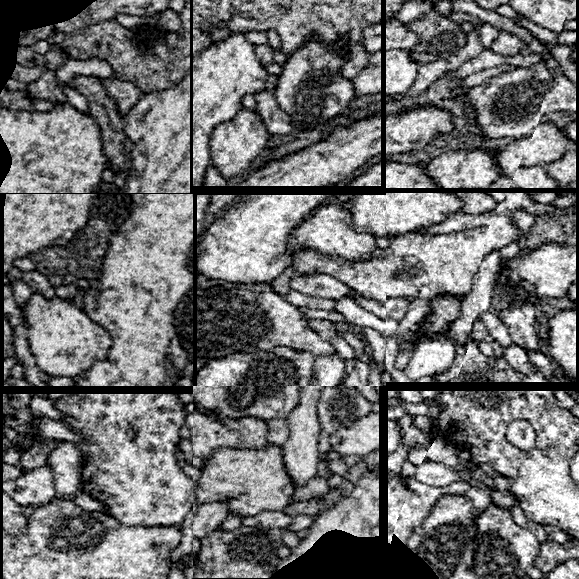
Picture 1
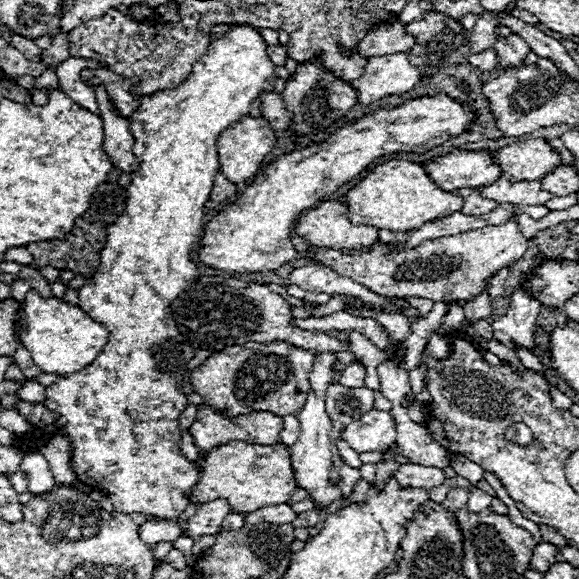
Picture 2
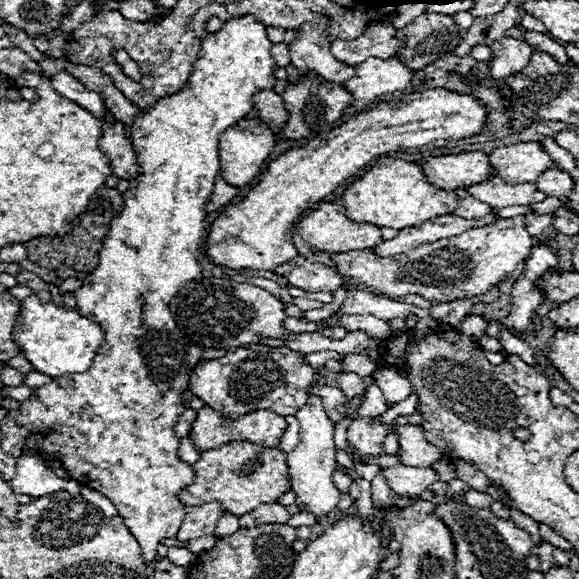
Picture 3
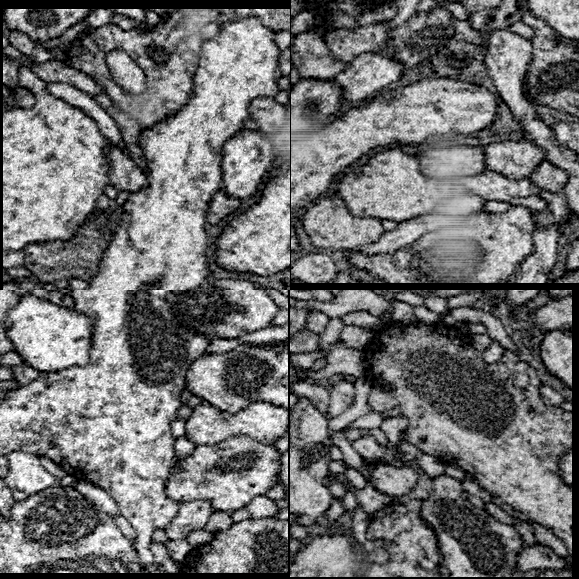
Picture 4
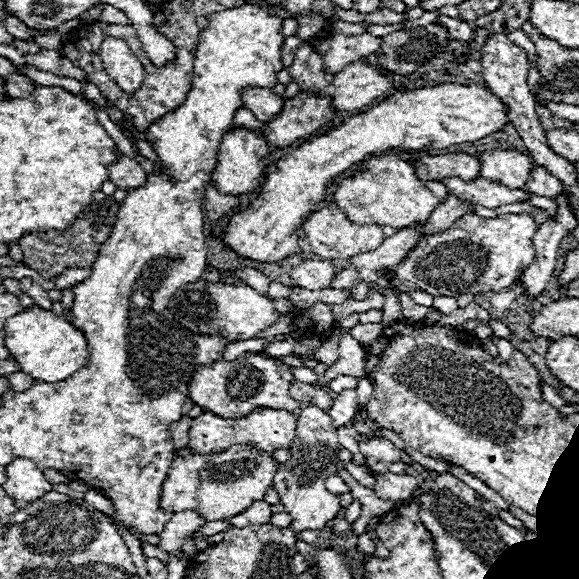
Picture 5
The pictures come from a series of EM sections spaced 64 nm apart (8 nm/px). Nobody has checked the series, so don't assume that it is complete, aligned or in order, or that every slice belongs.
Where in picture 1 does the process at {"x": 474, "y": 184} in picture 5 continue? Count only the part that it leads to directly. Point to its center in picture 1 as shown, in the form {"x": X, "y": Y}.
{"x": 534, "y": 180}

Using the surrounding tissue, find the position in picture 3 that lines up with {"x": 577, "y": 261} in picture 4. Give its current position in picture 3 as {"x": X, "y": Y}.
{"x": 576, "y": 268}

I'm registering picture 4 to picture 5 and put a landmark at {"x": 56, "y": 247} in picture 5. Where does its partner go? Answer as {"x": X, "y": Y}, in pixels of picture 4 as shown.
{"x": 58, "y": 255}

